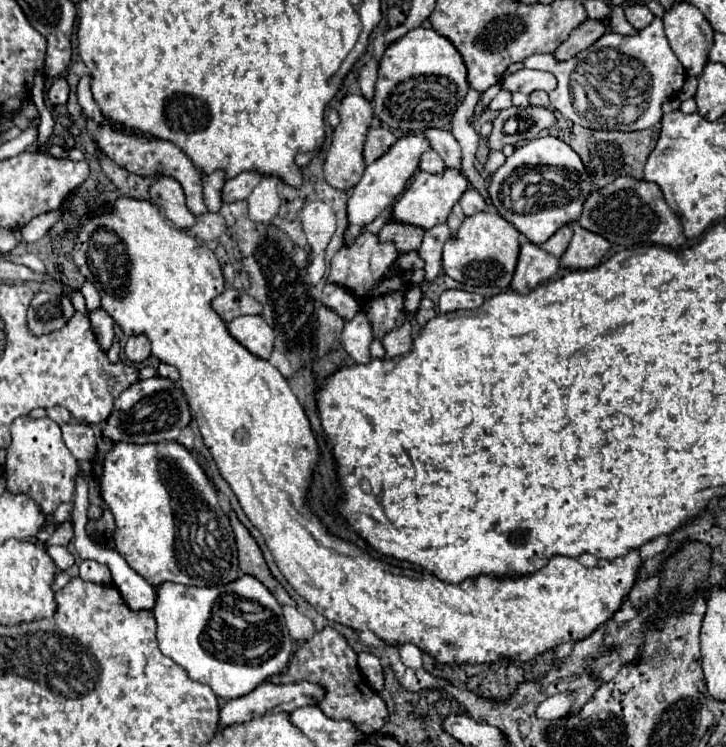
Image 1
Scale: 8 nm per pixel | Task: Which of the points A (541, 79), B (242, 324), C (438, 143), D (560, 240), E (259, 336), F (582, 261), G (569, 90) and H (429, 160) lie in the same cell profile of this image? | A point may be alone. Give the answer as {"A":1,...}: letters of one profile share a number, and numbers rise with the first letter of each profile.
{"A":1,"B":2,"C":3,"D":4,"E":2,"F":5,"G":6,"H":7}

